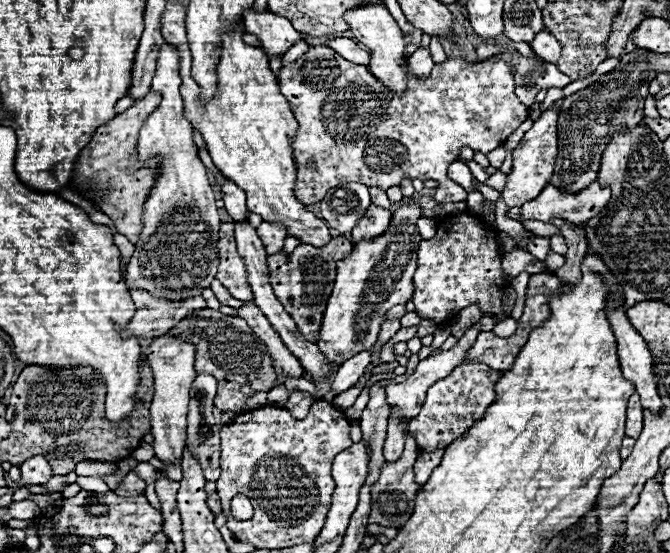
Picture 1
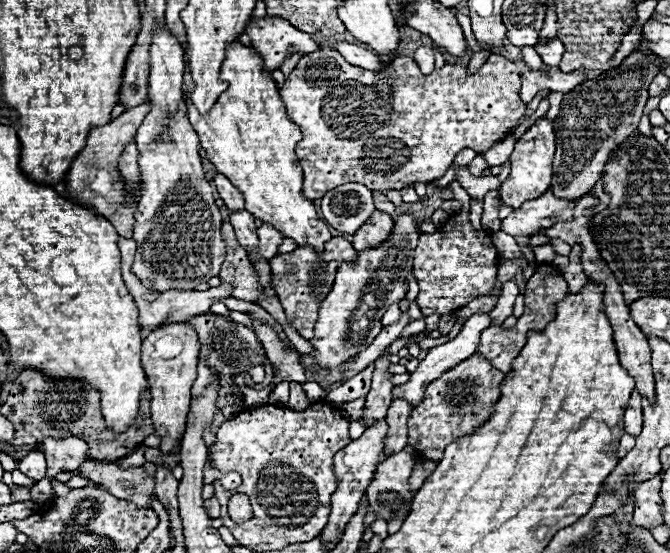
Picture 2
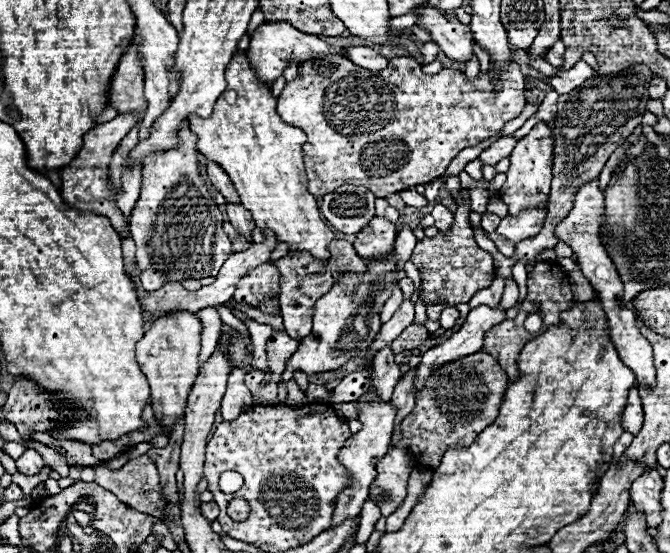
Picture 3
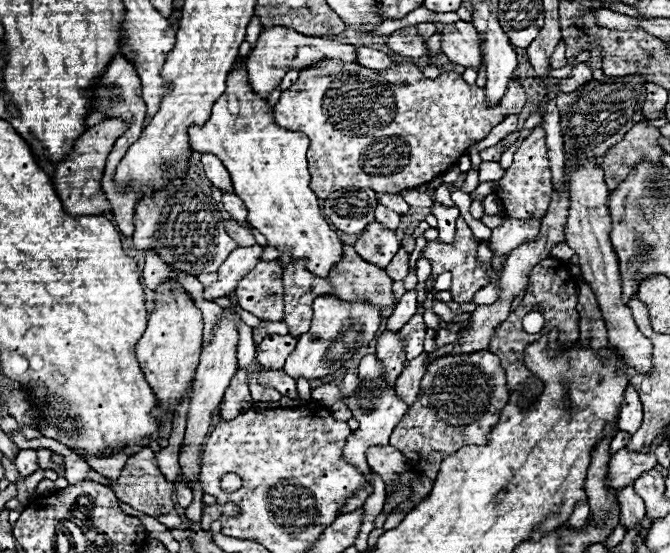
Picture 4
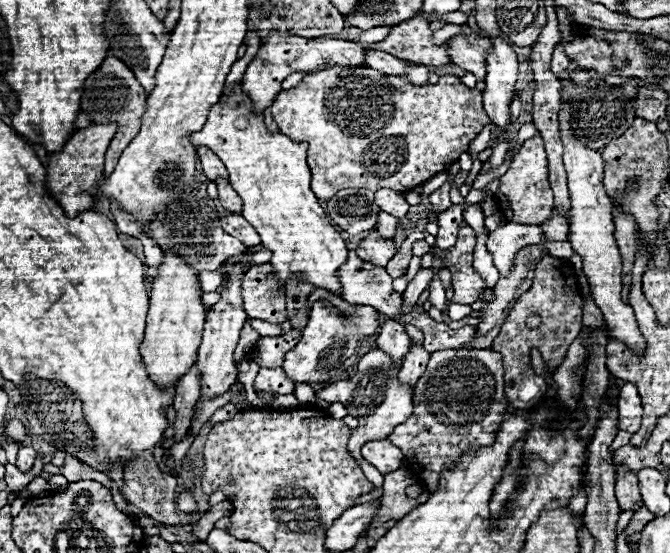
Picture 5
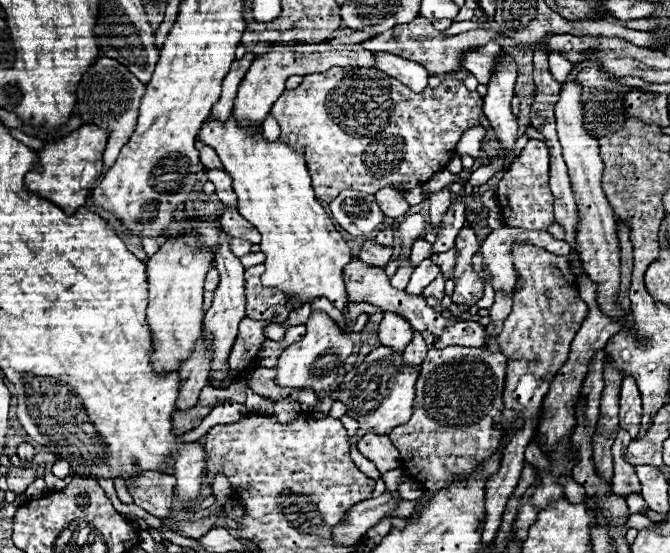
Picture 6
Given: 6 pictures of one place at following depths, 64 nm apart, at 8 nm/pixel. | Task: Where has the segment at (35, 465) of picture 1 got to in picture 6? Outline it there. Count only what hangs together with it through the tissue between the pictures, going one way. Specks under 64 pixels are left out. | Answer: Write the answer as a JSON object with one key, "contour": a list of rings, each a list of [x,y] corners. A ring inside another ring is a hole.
{"contour":[[[22,442],[22,444],[16,448],[16,454],[18,454],[18,458],[20,458],[22,466],[26,468],[26,466],[32,462],[32,458],[34,458],[36,450],[34,450],[34,448],[32,448],[28,442]]]}

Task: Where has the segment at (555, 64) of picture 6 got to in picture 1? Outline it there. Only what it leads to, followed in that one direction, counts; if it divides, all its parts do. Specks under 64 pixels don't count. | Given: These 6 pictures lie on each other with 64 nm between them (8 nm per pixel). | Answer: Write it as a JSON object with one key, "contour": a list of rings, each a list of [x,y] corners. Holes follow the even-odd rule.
{"contour":[[[540,30],[532,42],[528,42],[530,48],[534,48],[534,52],[538,56],[544,56],[546,62],[556,62],[560,52],[562,52],[562,46],[558,44],[558,40],[548,32],[548,30]]]}

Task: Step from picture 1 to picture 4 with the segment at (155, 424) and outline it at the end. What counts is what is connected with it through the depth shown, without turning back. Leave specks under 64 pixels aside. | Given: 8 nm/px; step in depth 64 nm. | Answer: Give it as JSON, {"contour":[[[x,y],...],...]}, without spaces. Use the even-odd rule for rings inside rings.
{"contour":[[[176,278],[166,280],[154,294],[154,312],[148,316],[148,328],[136,344],[136,356],[148,384],[154,390],[158,408],[164,412],[176,412],[178,402],[184,398],[188,390],[186,386],[192,382],[200,362],[202,314]],[[172,284],[176,284],[178,290],[170,290]]]}

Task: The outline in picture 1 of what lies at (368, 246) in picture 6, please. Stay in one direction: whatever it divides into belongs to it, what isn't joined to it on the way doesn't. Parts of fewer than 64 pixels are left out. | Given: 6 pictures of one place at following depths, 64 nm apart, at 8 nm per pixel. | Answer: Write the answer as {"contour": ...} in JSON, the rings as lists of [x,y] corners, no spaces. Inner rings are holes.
{"contour":[[[370,204],[366,214],[352,228],[352,238],[362,240],[362,238],[370,238],[370,236],[380,236],[386,230],[386,224],[390,224],[390,216],[392,216],[390,210]]]}

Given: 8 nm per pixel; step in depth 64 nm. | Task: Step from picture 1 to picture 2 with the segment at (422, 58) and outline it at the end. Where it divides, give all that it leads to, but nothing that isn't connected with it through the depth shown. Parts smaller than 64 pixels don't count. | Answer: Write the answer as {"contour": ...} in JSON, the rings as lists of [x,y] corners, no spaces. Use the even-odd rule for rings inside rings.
{"contour":[[[420,46],[414,54],[414,62],[418,64],[422,74],[430,74],[434,70],[434,50],[432,50],[432,46]]]}

